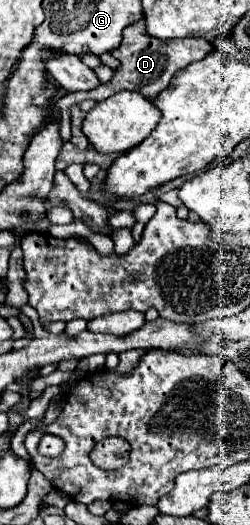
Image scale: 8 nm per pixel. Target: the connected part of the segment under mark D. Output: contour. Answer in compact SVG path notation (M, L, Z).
M144 18L126 26L124 34L122 34L122 42L118 48L114 48L110 54L120 62L120 66L114 70L114 76L110 82L100 84L96 90L79 91L69 93L61 101L58 102L58 109L62 118L60 127L60 136L64 142L69 141L72 136L71 130L71 114L70 108L74 104L80 104L83 100L106 100L108 96L120 92L120 90L138 90L148 98L156 98L162 90L168 88L172 76L180 70L186 68L190 62L202 60L206 54L210 54L214 50L212 42L204 40L204 38L174 38L174 40L160 40L154 38L146 32L146 22Z

